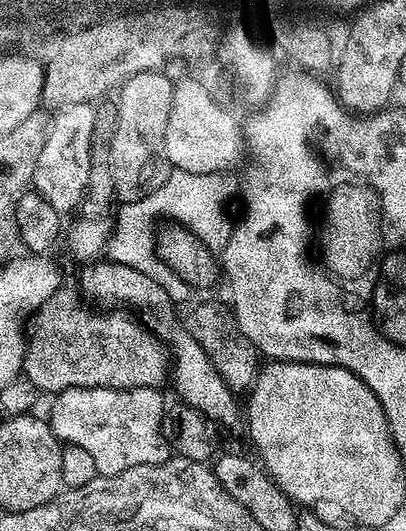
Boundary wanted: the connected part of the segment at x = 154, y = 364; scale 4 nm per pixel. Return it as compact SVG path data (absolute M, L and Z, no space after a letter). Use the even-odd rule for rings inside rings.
M73 290L54 292L37 309L28 327L23 374L37 391L56 396L71 388L164 387L171 378L171 355L165 343L136 317L125 312L102 312Z

